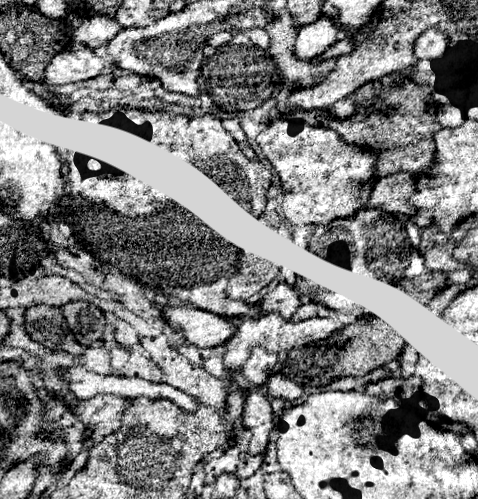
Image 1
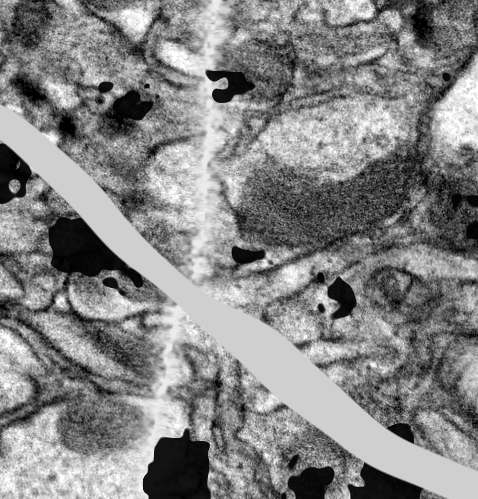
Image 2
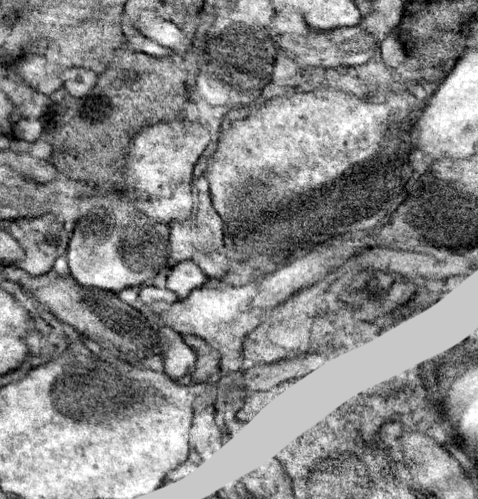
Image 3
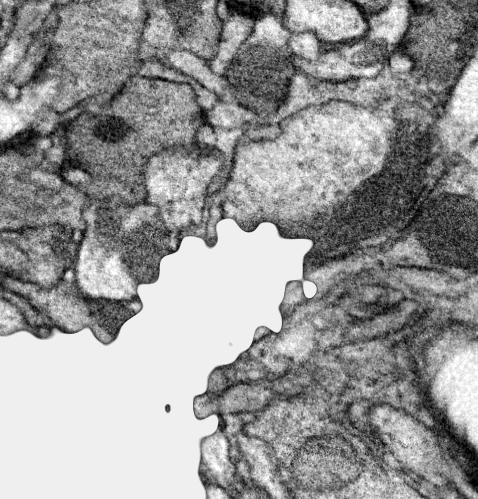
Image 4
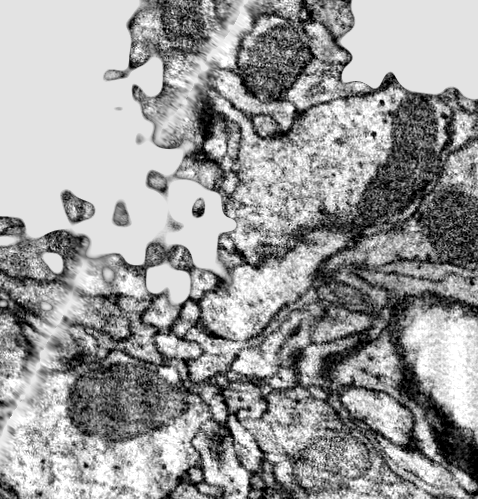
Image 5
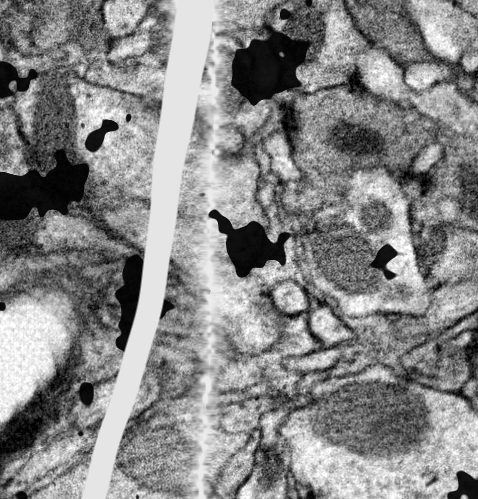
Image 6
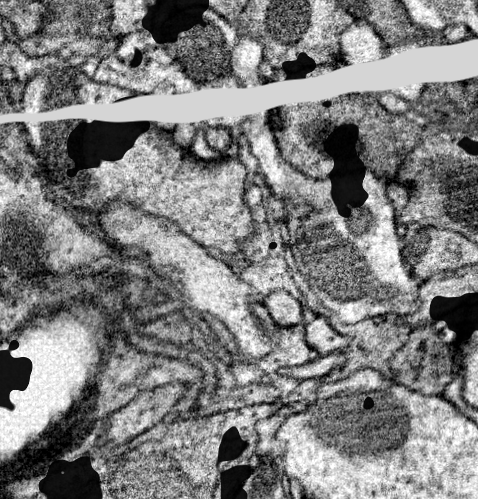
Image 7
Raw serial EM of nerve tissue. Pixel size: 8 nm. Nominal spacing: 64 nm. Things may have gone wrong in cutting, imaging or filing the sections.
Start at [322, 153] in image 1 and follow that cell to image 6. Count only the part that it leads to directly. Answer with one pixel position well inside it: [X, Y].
[303, 197]

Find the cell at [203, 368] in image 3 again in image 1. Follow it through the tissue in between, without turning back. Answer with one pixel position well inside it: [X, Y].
[257, 370]

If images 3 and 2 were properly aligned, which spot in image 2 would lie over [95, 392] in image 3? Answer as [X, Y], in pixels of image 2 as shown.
[100, 424]

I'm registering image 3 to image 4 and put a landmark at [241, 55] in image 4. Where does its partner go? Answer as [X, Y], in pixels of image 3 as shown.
[224, 30]

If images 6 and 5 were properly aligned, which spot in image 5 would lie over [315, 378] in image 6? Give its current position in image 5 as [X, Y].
[173, 363]

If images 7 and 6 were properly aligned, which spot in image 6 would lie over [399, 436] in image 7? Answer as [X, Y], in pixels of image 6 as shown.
[414, 430]

